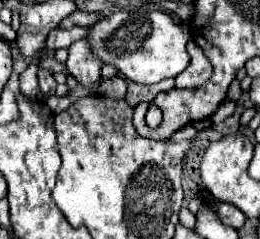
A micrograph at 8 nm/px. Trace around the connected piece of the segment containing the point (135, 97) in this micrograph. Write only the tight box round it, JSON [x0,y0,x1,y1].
[126,80,174,106]

